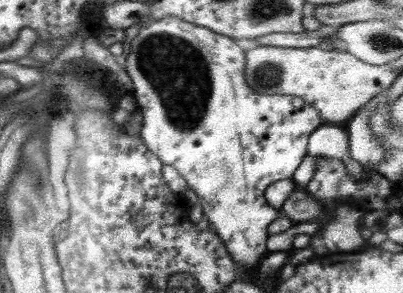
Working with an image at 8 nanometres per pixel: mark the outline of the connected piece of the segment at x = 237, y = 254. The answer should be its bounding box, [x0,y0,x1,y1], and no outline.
[126,16,324,277]

